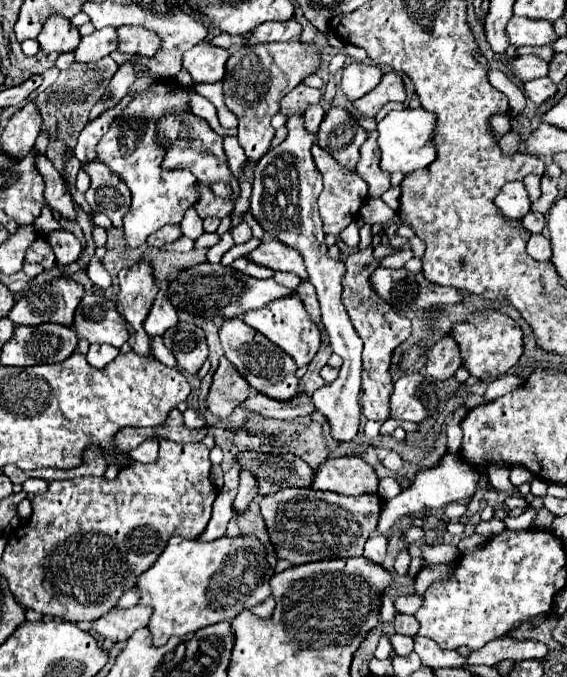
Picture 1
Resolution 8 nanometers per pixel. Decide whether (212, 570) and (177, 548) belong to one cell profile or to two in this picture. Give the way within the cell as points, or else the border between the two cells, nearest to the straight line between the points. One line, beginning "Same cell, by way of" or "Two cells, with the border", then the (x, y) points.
Same cell, by way of (177, 551)

